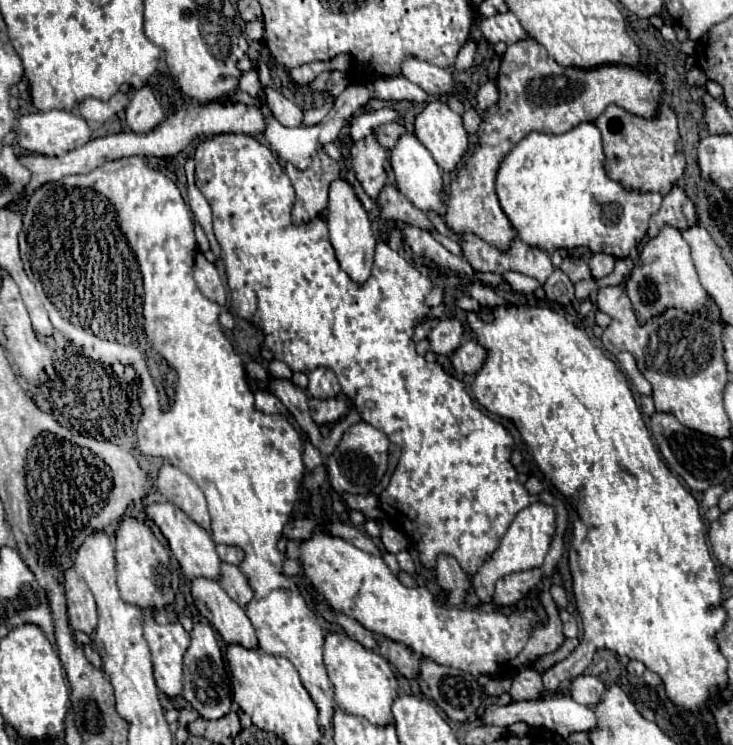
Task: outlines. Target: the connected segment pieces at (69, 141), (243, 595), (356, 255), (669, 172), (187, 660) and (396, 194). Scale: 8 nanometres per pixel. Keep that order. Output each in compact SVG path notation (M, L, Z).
M46 111L28 113L20 117L18 123L18 145L32 155L64 155L70 149L82 147L90 141L90 129L84 117L72 111Z
M222 563L218 583L220 583L222 589L224 589L236 603L240 603L242 607L252 599L252 589L250 589L246 577L244 577L244 575L240 573L240 569L236 569L234 565Z
M338 179L330 185L330 201L328 201L328 215L326 215L328 231L330 231L330 243L336 251L336 259L340 267L354 279L354 283L364 285L370 279L372 265L374 265L374 249L376 249L376 239L370 229L370 219L362 203L358 201L354 189Z
M666 101L658 105L656 117L652 119L636 117L618 105L608 105L594 125L600 129L604 141L606 175L618 181L626 191L652 191L668 195L672 185L682 177L686 167L682 141L678 135L676 115Z
M196 623L190 635L192 635L192 643L184 655L184 693L182 695L200 713L200 717L220 719L230 711L230 703L232 703L232 685L222 661L222 651L208 623Z
M386 185L378 195L378 209L382 221L398 221L408 223L420 229L432 229L432 223L428 217L416 209L394 185Z

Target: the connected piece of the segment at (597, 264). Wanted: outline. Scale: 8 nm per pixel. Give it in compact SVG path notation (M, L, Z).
M598 253L598 255L592 255L592 259L588 261L590 265L590 271L592 271L592 277L594 279L602 279L606 275L612 273L614 269L614 257L612 255L604 255L604 253Z

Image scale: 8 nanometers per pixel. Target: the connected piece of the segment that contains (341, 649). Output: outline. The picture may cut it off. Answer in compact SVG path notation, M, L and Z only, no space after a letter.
M330 631L324 637L324 663L336 689L336 705L350 715L366 717L374 725L392 725L392 701L398 695L398 681L390 663L382 655L362 647L344 631Z

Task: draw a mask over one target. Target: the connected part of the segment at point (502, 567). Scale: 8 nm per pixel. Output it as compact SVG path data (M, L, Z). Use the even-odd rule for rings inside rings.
M532 503L524 511L520 511L512 523L512 527L506 531L506 535L500 541L500 547L490 555L490 559L482 565L484 569L478 569L473 576L472 584L478 599L482 605L492 601L494 595L494 583L504 577L506 573L516 573L520 569L532 569L540 567L544 561L544 555L548 553L550 541L554 533L554 509L544 503Z

